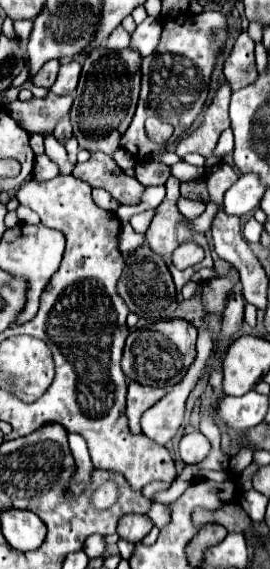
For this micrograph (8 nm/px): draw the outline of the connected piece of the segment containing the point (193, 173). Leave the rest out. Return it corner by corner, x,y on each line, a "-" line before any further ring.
185,161
171,165
171,175
175,175
179,181
193,181
203,177
203,173
205,173
203,167
193,167
193,165
187,165

